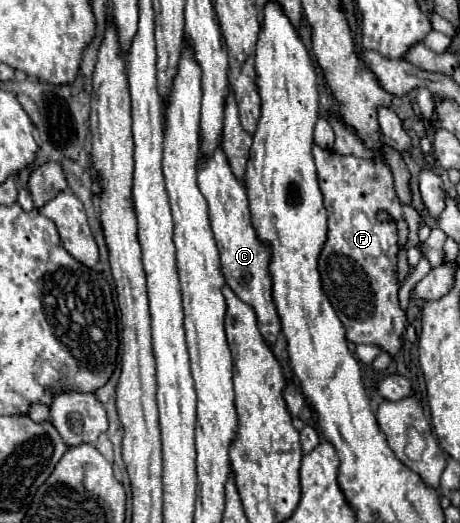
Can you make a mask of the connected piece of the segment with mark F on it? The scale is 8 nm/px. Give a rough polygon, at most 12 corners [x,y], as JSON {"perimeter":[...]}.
{"perimeter":[[313,144],[327,210],[317,266],[349,342],[401,348],[395,224],[383,160]]}

